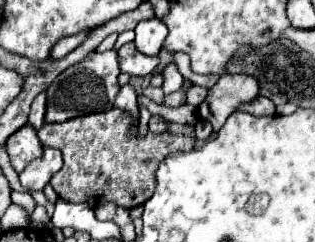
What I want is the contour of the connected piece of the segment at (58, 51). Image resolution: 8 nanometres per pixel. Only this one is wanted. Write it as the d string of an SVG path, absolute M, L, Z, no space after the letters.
M77 33L77 37L65 37L65 41L59 41L53 49L51 49L51 59L61 59L67 53L71 53L77 45L81 45L85 41L87 33Z

